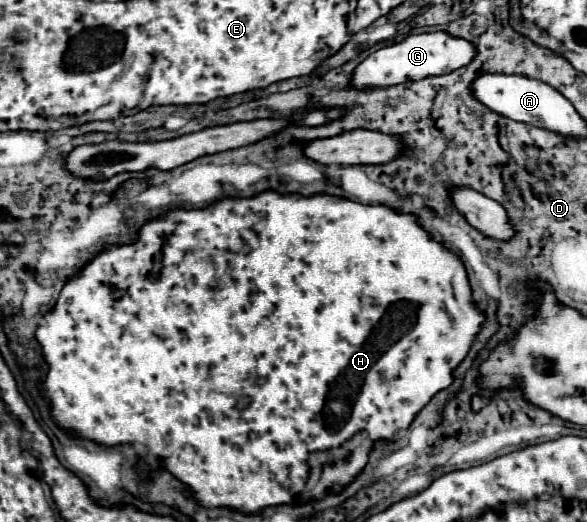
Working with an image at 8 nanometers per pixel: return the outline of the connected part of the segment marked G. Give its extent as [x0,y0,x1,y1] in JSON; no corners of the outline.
[352,32,476,88]

